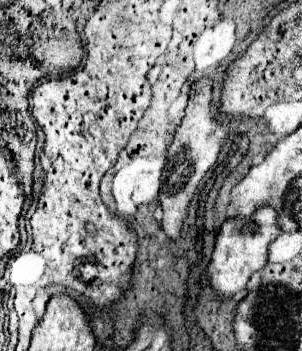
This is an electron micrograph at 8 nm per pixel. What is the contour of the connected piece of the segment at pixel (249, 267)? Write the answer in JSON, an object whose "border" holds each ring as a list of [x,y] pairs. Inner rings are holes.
{"border":[[[262,206],[252,214],[252,224],[242,224],[242,220],[236,216],[234,220],[226,220],[218,232],[216,248],[212,254],[212,262],[208,266],[210,284],[218,290],[220,296],[230,298],[236,292],[240,292],[246,282],[250,280],[250,274],[260,270],[268,260],[268,246],[280,236],[278,226],[278,212],[272,206]]]}

